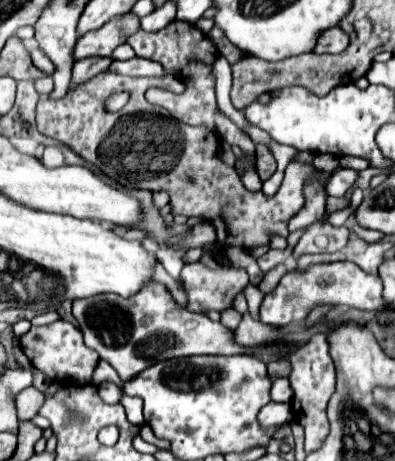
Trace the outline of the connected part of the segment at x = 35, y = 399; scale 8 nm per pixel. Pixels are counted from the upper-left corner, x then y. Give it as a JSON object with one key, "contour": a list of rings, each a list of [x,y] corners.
{"contour":[[[33,386],[26,388],[24,392],[20,392],[20,396],[16,396],[18,418],[20,420],[32,420],[38,414],[42,404],[44,404],[44,394],[38,392]]]}

